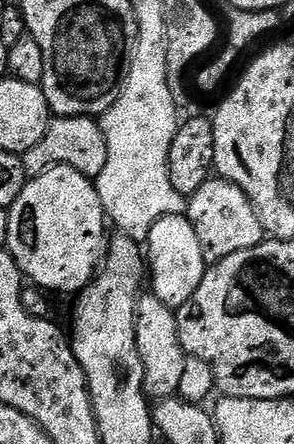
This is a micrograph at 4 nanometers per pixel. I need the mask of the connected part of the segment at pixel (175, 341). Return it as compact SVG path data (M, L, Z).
M153 293L143 294L138 300L136 349L144 365L142 390L145 391L147 400L175 398L183 378L187 353L180 345L180 329L176 311L158 300Z

